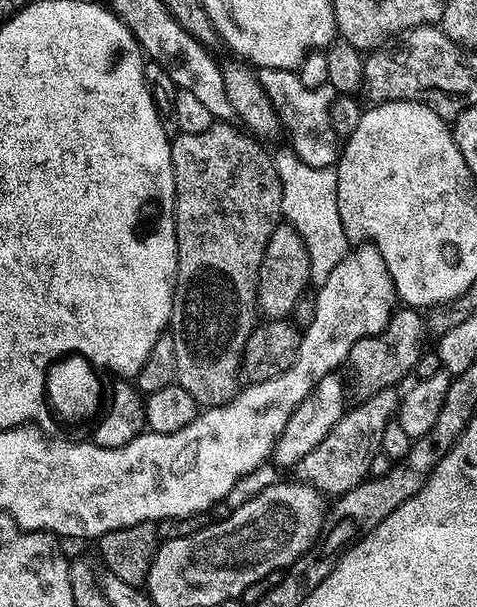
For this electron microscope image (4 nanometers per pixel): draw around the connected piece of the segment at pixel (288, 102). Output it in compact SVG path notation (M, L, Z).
M263 68L257 73L268 98L281 118L281 127L290 131L289 147L312 167L334 168L340 155L340 136L330 121L330 107L336 93L331 84L319 82L315 88L306 88L297 71L288 68Z

